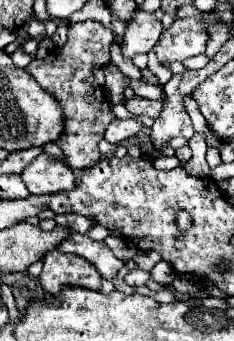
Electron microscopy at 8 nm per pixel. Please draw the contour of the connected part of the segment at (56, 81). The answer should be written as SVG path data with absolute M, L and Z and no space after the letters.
M83 21L69 25L69 39L59 50L51 51L43 59L33 59L27 65L27 73L35 77L35 81L53 95L63 109L63 135L57 139L57 145L65 153L65 161L73 169L87 169L101 159L97 143L103 139L105 127L113 119L111 103L107 95L103 95L101 85L95 83L91 65L105 65L109 61L109 45L113 41L113 33L97 21Z

